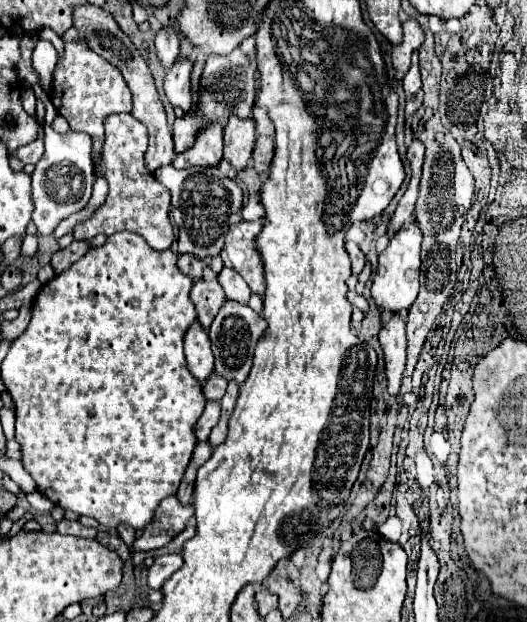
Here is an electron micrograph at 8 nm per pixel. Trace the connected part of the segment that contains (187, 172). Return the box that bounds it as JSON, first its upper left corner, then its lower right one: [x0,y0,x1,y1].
[154,165,242,259]

